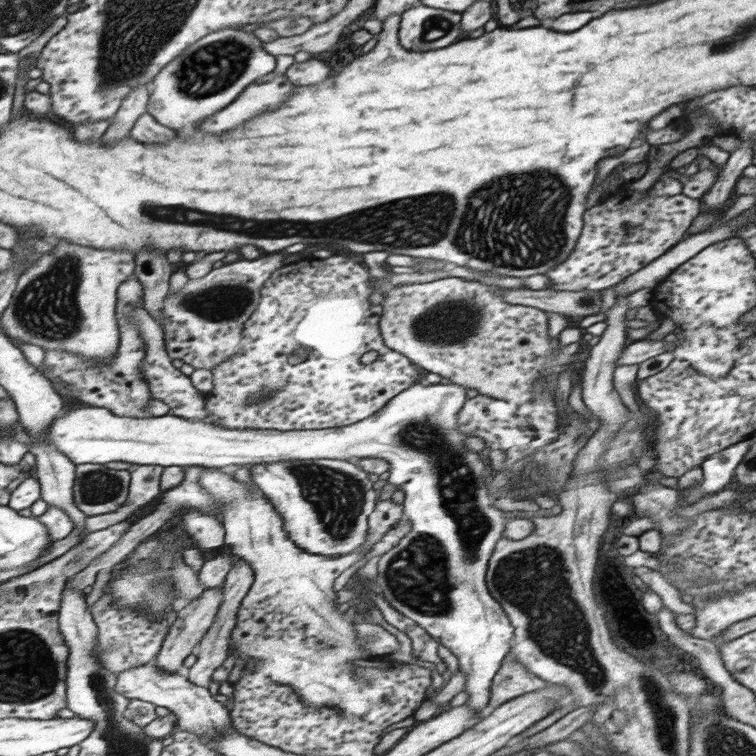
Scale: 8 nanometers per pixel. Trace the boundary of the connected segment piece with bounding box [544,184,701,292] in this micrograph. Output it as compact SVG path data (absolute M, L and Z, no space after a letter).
M624 184L583 211L586 222L575 250L551 272L544 274L549 280L548 290L600 292L618 284L678 243L693 218L699 214L700 199L689 198L681 193L648 197L647 193L647 190L630 190Z

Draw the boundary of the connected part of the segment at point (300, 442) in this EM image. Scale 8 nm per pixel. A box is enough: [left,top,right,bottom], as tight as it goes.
[39,383,514,712]

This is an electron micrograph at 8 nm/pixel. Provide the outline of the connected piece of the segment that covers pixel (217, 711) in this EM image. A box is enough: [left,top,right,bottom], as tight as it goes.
[116,662,234,742]

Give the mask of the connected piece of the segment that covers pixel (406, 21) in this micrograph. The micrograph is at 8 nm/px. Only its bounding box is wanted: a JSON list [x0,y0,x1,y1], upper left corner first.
[399,3,461,52]

